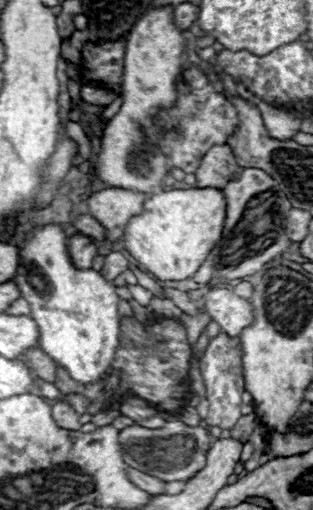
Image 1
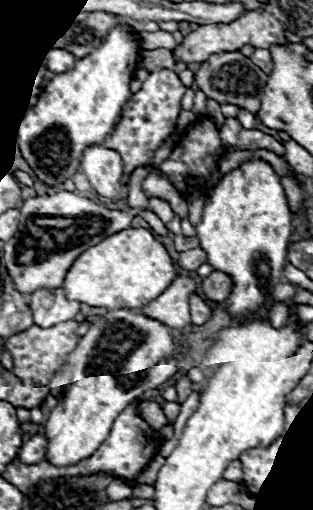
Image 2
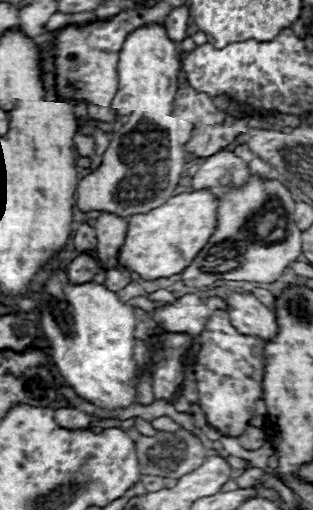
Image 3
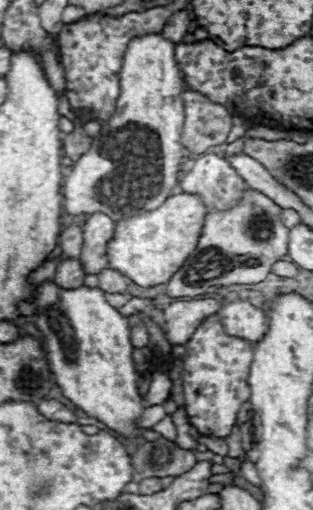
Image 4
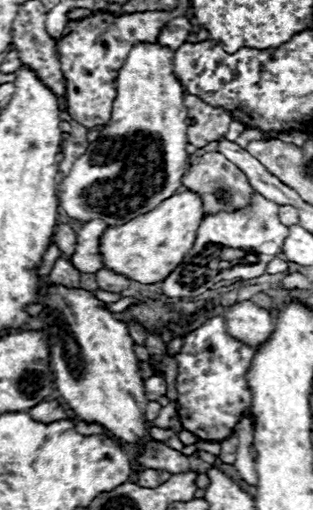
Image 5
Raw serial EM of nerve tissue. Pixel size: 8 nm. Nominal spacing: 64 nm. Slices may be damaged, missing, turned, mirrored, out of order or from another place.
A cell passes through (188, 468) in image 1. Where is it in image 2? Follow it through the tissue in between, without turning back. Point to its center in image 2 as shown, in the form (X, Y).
(226, 77)

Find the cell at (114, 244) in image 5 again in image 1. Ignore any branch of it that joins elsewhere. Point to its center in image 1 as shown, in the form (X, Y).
(177, 231)

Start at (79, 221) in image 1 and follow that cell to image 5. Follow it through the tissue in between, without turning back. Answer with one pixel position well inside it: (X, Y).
(65, 237)

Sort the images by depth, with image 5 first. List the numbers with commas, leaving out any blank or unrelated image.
5, 4, 3, 2, 1

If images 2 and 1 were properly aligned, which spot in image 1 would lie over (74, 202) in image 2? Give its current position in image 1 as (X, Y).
(244, 273)

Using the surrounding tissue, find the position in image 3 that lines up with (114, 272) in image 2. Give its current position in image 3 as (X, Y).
(180, 226)

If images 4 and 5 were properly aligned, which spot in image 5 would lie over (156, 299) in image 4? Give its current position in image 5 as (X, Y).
(156, 295)

